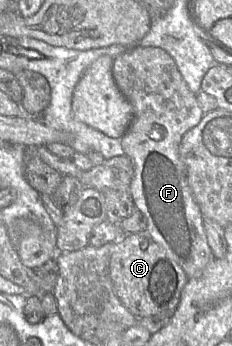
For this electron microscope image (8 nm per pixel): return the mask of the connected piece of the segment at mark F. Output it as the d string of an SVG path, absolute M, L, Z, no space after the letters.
M135 45L133 47L127 48L125 52L113 59L112 76L121 93L125 96L125 98L131 103L133 107L132 121L130 122L127 130L120 138L124 154L132 160L134 166L134 174L129 186L129 192L132 196L133 202L146 218L147 233L150 235L150 237L157 244L163 247L166 254L170 258L175 260L182 267L188 279L198 278L202 275L204 269L207 267L210 261L215 257L206 239L206 234L203 226L203 216L188 183L186 166L179 156L179 144L182 136L188 130L195 127L204 115L197 101L196 94L188 88L173 58L165 50L158 47L142 47L140 45Z

